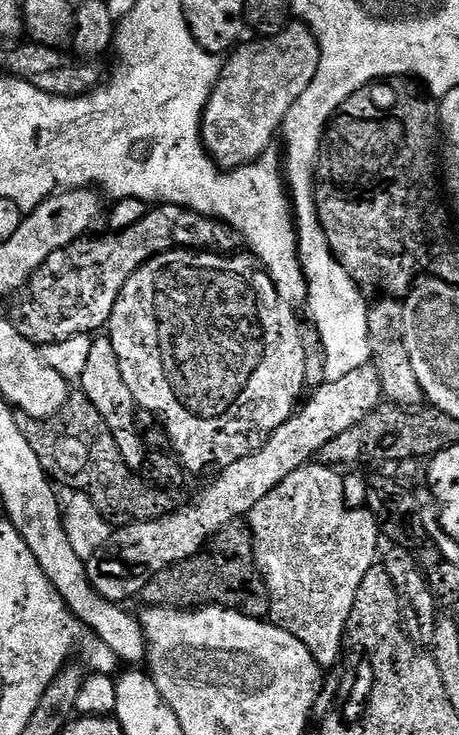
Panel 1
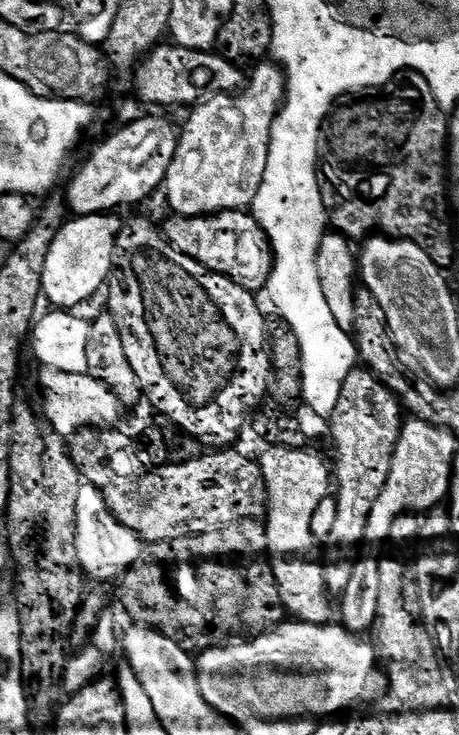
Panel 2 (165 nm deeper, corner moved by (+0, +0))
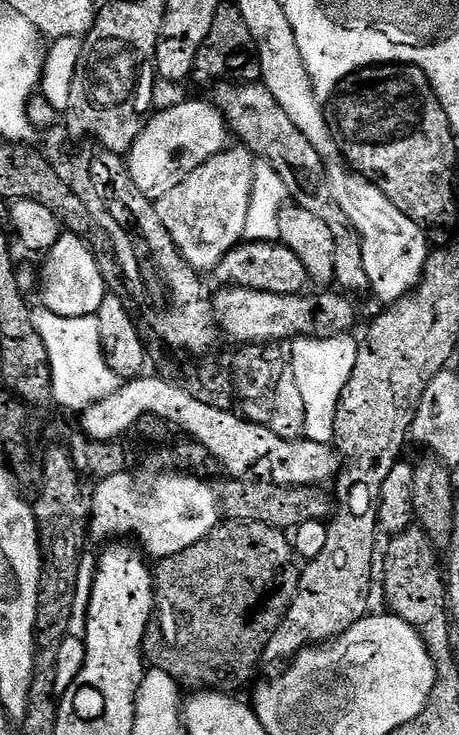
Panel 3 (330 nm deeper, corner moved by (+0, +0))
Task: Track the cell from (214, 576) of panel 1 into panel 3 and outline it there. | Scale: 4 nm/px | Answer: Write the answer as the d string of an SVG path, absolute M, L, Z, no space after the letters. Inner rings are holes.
M225 519L201 541L159 561L154 568L156 603L148 633L144 635L144 659L151 667L166 670L188 690L228 694L236 690L232 688L242 687L251 678L256 663L264 660L266 646L298 590L301 569L298 564L296 568L298 560L289 533L266 522L239 519Z

